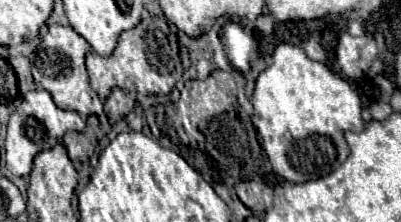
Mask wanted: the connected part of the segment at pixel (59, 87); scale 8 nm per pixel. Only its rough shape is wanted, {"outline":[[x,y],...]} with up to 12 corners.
{"outline":[[50,26],[32,76],[58,108],[100,116],[88,84],[88,42]]}

